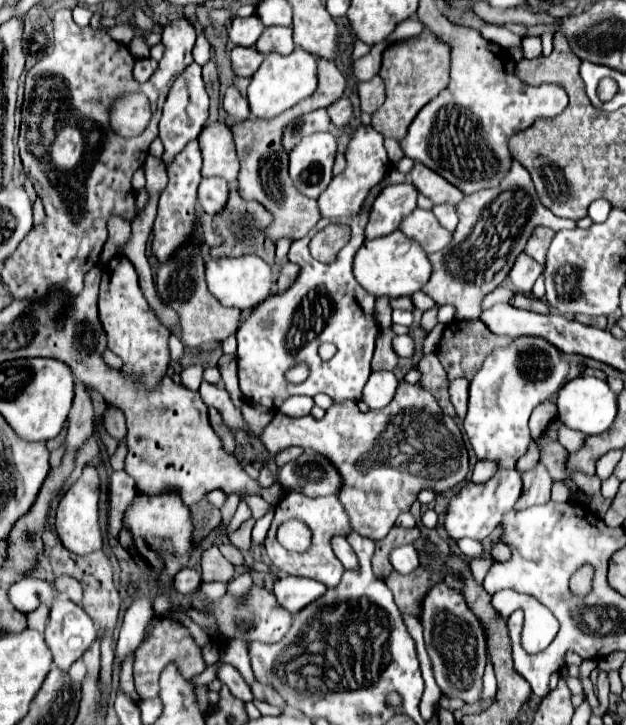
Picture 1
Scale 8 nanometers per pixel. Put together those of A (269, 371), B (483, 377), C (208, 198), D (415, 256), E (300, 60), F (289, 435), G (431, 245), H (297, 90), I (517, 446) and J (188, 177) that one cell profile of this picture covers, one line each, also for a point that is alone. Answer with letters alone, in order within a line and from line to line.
A
B I
C
D
E H
F
G
J

